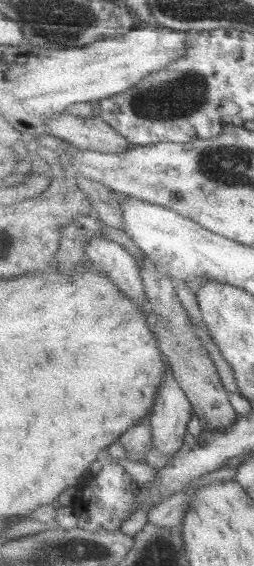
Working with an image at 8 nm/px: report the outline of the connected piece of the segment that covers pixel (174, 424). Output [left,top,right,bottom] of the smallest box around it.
[151,366,195,458]

